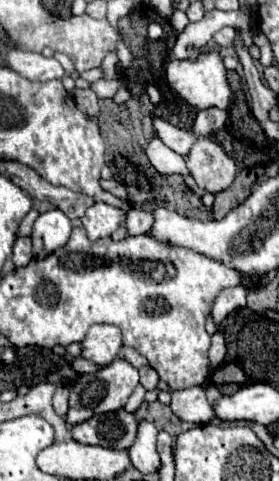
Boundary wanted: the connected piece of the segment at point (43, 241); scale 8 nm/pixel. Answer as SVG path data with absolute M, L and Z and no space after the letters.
M50 209L38 215L32 227L32 243L34 243L34 255L36 257L46 257L48 253L56 251L60 245L68 241L72 233L72 221L60 211L60 209Z

